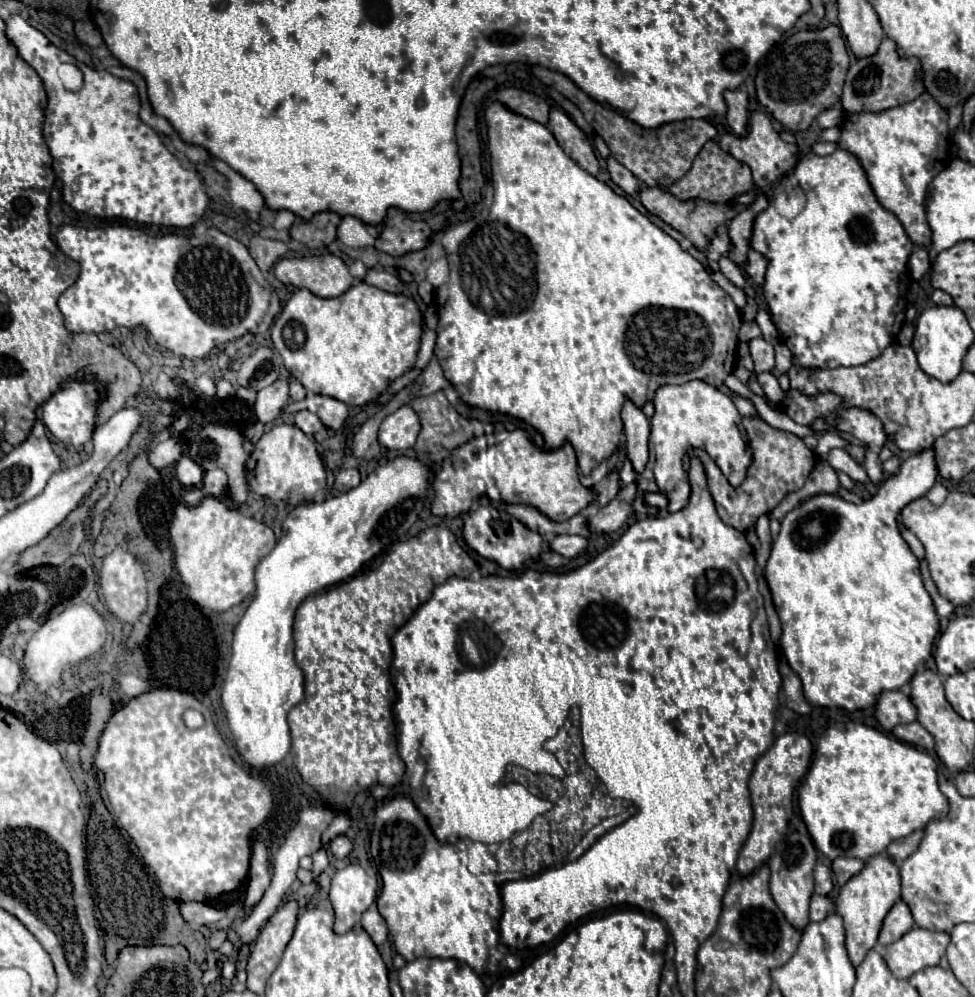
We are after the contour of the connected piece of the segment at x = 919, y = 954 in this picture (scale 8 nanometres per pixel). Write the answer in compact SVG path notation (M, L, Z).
M912 928L900 940L886 946L884 958L896 978L910 978L928 966L938 966L946 952L950 936L924 928Z

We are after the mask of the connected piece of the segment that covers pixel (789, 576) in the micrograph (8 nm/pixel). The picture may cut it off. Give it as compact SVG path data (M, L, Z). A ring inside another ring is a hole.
M926 450L922 454L914 454L914 456L906 458L900 464L898 474L892 474L892 476L884 478L880 482L880 486L878 486L878 494L872 500L866 500L862 504L852 504L852 502L846 502L844 498L840 498L838 494L818 494L818 496L808 498L806 502L802 502L794 510L790 510L786 514L786 518L782 520L780 534L778 534L774 546L772 546L772 552L770 552L770 558L768 558L768 564L766 564L764 572L766 572L768 586L772 590L772 600L774 600L776 612L778 612L778 616L782 620L782 642L780 642L782 644L782 652L784 652L790 668L800 676L802 688L804 688L804 696L806 696L806 700L812 706L844 708L848 712L870 708L870 706L874 706L878 702L878 698L880 698L880 694L884 690L898 690L900 686L910 682L910 678L916 672L916 666L930 658L934 640L936 640L938 630L940 630L938 616L936 616L936 608L932 604L932 598L930 598L930 594L926 592L926 588L922 584L920 568L918 568L918 558L912 554L912 550L908 548L908 544L900 536L898 514L900 514L900 510L906 504L922 498L934 486L936 476L938 476L938 470L936 470L934 452Z

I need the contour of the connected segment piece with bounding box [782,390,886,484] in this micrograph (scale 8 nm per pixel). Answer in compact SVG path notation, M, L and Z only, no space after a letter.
M790 390L782 402L784 406L784 412L796 422L796 424L804 424L804 426L810 426L814 420L824 420L828 426L832 426L836 432L848 432L852 436L856 436L858 440L862 440L866 444L866 460L864 460L864 468L870 476L870 480L874 484L878 484L882 478L884 478L884 472L882 472L882 464L876 460L878 458L878 452L880 448L884 446L886 442L886 432L884 432L884 426L882 422L866 408L842 408L842 398L834 392L818 392L814 396L806 396L798 390Z

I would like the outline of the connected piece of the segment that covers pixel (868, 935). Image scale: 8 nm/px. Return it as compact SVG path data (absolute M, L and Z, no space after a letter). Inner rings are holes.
M876 854L868 858L866 866L840 888L840 894L836 898L836 912L844 920L846 948L852 966L858 966L864 960L864 954L876 946L882 920L898 900L900 900L898 864L886 854Z

